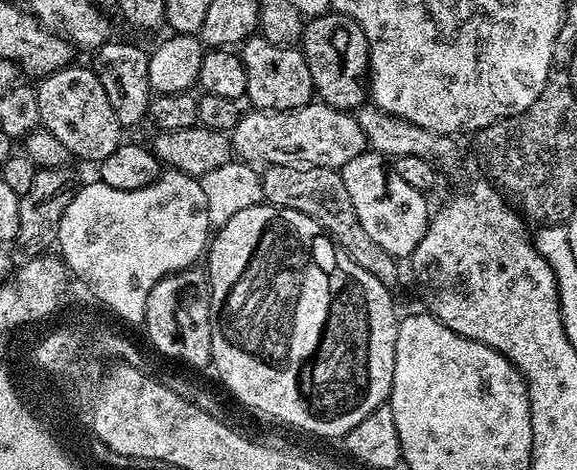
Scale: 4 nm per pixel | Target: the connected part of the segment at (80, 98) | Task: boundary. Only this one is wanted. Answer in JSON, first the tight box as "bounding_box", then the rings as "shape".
{"bounding_box":[36,64,122,162],"shape":[[[71,64],[43,77],[36,89],[41,125],[54,134],[75,159],[100,162],[122,143],[122,124],[109,105],[99,76],[91,67]]]}

